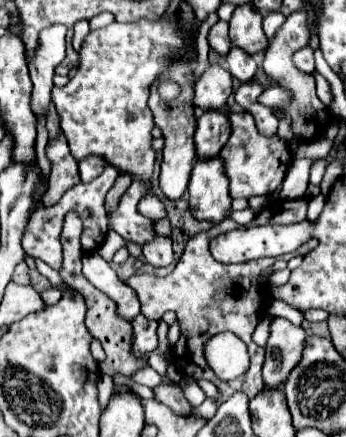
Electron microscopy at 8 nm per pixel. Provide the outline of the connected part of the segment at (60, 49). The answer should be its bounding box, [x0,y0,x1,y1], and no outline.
[29,24,67,118]

